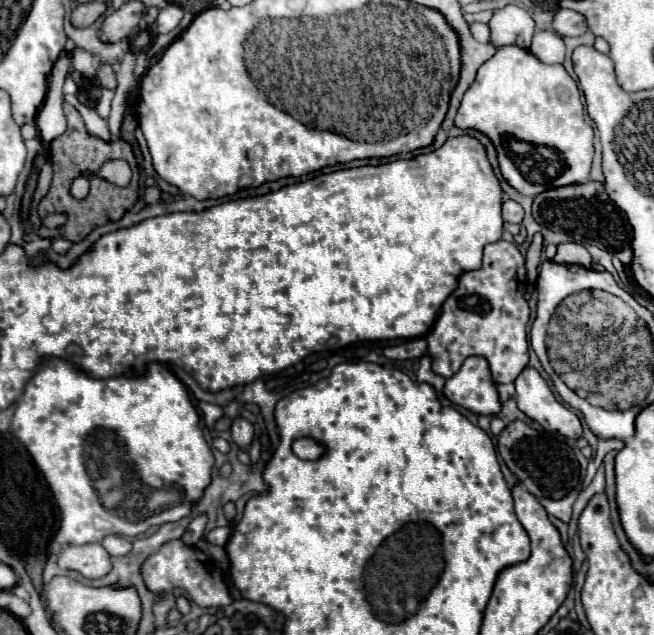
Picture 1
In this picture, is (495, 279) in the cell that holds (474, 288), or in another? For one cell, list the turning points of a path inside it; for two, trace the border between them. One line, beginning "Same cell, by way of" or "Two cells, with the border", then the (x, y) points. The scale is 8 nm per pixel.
Same cell, by way of (501, 292)

